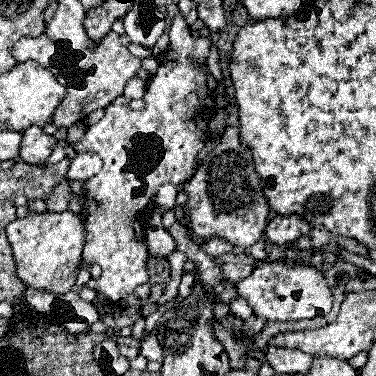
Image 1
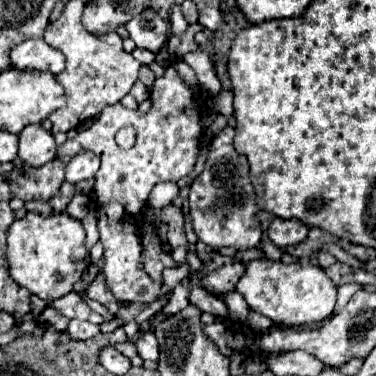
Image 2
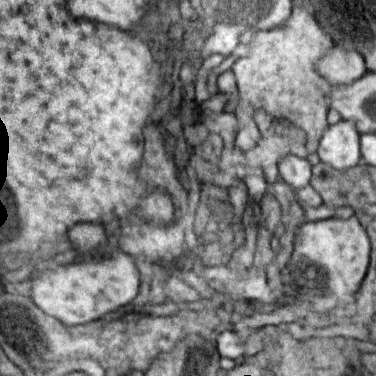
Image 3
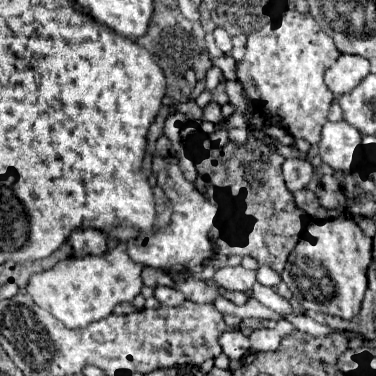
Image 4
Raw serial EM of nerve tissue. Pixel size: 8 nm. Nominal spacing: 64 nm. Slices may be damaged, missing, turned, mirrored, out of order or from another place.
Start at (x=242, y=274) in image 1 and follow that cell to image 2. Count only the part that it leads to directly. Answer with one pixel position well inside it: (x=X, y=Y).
(x=223, y=280)

